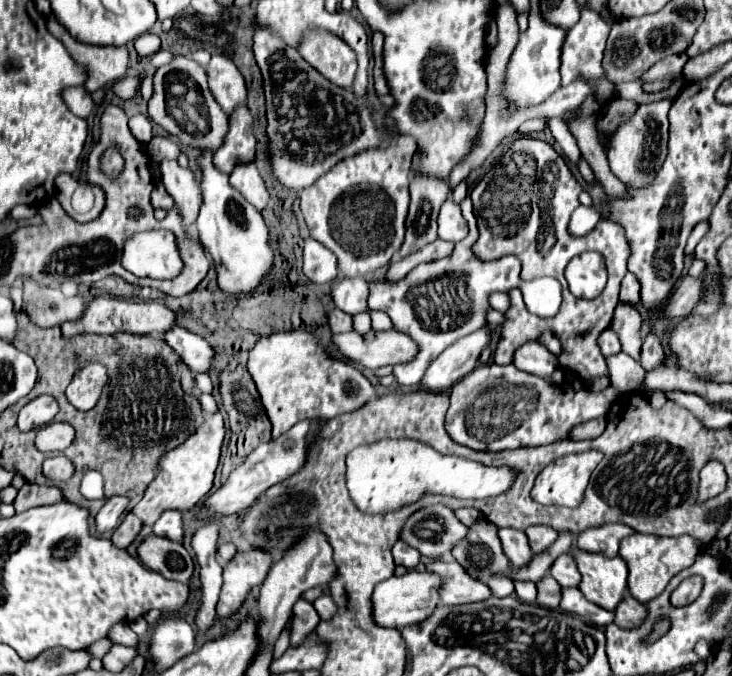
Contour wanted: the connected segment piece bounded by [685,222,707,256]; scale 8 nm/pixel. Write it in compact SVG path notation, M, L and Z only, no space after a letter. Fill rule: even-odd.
M699 222L699 224L693 228L693 232L691 232L689 240L687 240L687 246L685 246L685 256L691 256L691 254L693 254L697 242L705 236L705 230L707 230L707 222Z

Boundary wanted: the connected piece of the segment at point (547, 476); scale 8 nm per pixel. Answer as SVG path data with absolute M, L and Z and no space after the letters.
M589 450L583 454L569 454L543 468L535 480L531 496L539 504L579 506L587 488L589 476L601 460L601 452Z

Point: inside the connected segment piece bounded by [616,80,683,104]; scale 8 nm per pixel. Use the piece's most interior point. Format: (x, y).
(627, 90)

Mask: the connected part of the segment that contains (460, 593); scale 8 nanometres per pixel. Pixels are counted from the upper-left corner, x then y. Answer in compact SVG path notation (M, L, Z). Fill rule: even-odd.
M435 560L427 564L427 570L439 572L445 578L445 590L441 590L441 602L445 606L481 602L491 596L491 588L465 572L465 568L455 560Z

